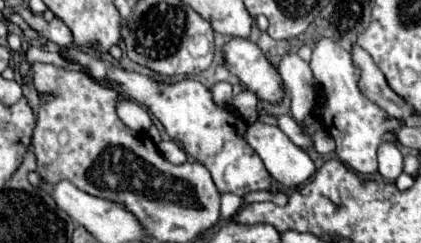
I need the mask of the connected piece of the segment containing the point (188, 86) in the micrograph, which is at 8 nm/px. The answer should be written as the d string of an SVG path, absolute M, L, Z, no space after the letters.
M61 47L59 51L65 59L79 63L81 69L89 71L91 77L99 81L107 81L113 87L119 87L119 91L149 107L149 111L163 123L165 131L171 139L175 139L179 145L183 145L185 153L189 157L195 157L199 163L203 163L217 189L221 193L235 193L239 197L247 195L249 191L269 191L271 189L271 177L259 159L259 155L245 143L243 135L237 131L237 127L245 127L245 121L233 111L233 109L221 109L211 101L211 91L193 79L183 79L175 85L157 83L151 77L125 71L121 67L115 67L111 61L101 59L101 55L89 51L81 51L79 47Z

